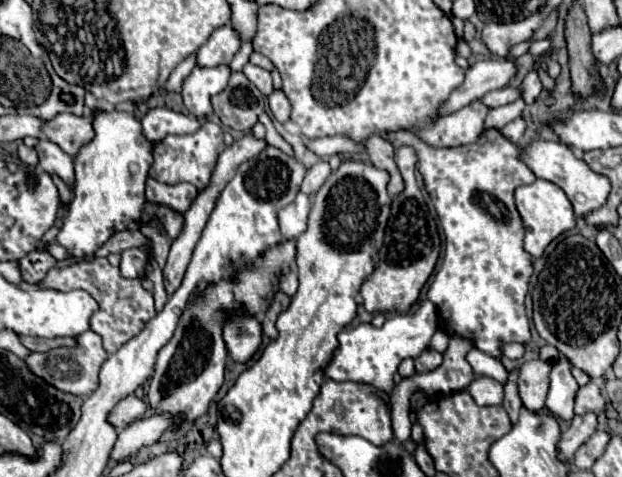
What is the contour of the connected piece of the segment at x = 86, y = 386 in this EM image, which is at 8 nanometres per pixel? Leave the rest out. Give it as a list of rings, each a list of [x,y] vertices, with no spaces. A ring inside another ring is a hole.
[[[85,331],[83,335],[77,335],[75,341],[77,341],[75,347],[57,347],[45,353],[31,353],[25,357],[25,363],[33,375],[39,375],[47,383],[51,383],[55,389],[81,397],[81,395],[89,395],[99,385],[97,375],[99,375],[99,367],[107,359],[107,353],[103,349],[101,337],[93,331]]]

